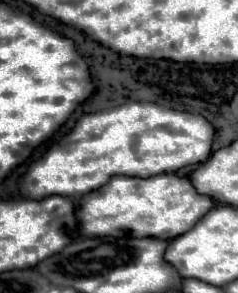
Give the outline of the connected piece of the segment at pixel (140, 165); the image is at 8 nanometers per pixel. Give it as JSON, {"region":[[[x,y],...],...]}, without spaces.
{"region":[[[131,101],[123,107],[97,111],[83,115],[75,129],[61,139],[61,143],[53,145],[45,157],[35,161],[27,175],[23,177],[21,193],[25,197],[49,197],[49,195],[63,195],[63,197],[79,197],[89,191],[103,187],[113,175],[125,177],[153,177],[155,173],[171,173],[179,171],[187,165],[203,163],[211,155],[211,145],[215,139],[215,127],[203,115],[193,115],[187,111],[169,109],[159,103],[141,103]]]}

